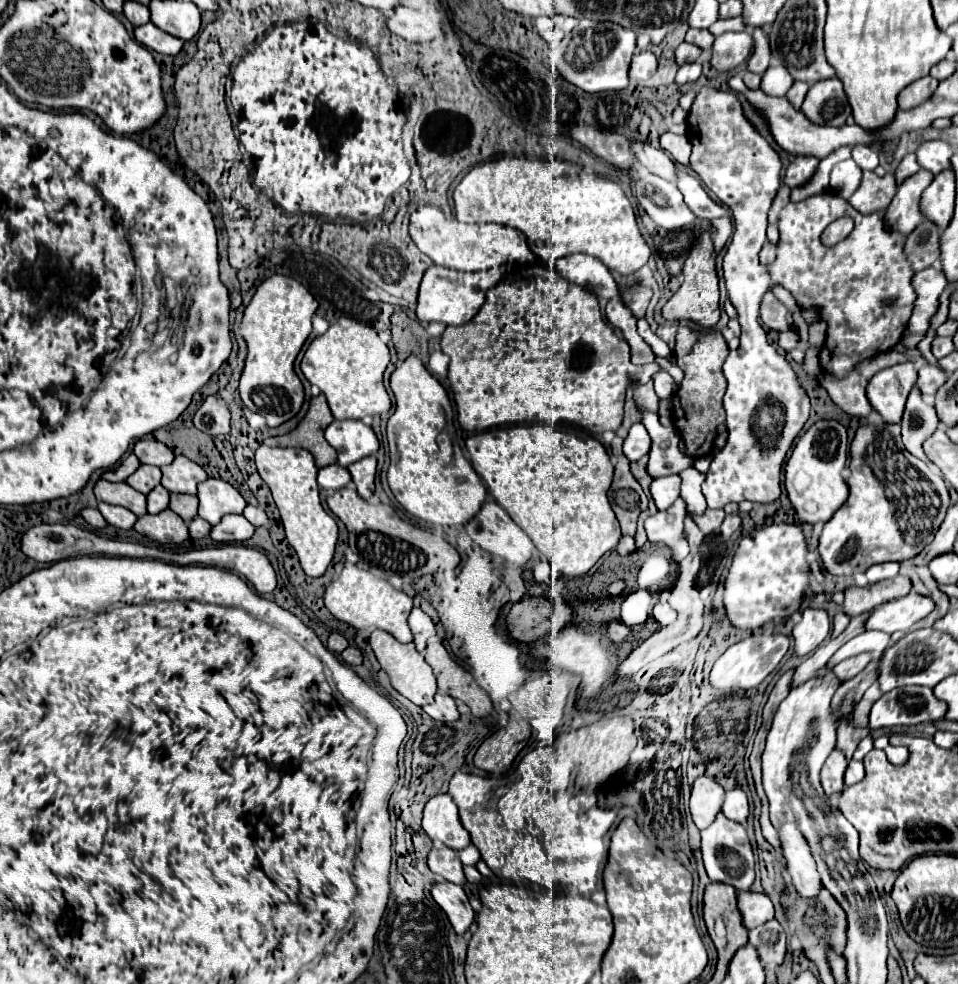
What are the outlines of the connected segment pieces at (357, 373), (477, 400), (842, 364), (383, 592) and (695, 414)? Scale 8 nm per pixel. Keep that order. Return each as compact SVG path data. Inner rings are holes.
M340 317L324 335L310 343L300 367L304 377L324 393L334 419L344 421L364 419L366 415L386 415L390 411L390 397L382 385L388 361L390 351L370 325Z
M526 265L524 275L508 273L498 285L488 289L486 301L484 301L480 313L472 321L468 321L468 325L446 327L446 331L442 333L440 347L450 357L448 379L452 383L452 391L454 391L458 421L460 421L462 429L466 429L466 431L482 432L486 429L502 426L504 423L548 423L548 425L554 425L558 421L576 423L596 435L600 435L604 431L616 431L622 423L622 407L624 407L626 391L634 383L636 385L648 383L648 379L652 375L652 371L646 371L646 367L632 365L630 347L628 347L626 339L620 339L614 335L614 329L604 321L600 307L598 307L598 299L592 297L592 293L588 293L586 289L580 289L578 285L568 285L568 281L564 281L560 277L552 277L552 273L540 273L540 265Z
M820 193L816 197L808 197L798 203L788 203L780 213L780 221L778 221L780 243L776 247L776 261L768 267L768 271L774 281L778 281L782 287L786 287L794 295L794 299L798 301L798 305L802 309L816 307L820 313L820 319L828 321L826 343L820 351L820 365L822 365L822 369L826 369L834 375L844 377L856 363L870 359L878 353L890 351L902 339L902 331L906 329L912 307L914 307L916 293L910 285L910 277L914 271L910 269L908 259L904 259L904 253L902 253L904 235L900 235L896 231L886 231L886 225L882 219L884 219L884 213L862 215L836 193ZM840 217L854 219L852 233L838 245L824 247L820 241L821 233L828 223L832 223ZM884 295L896 297L896 303L882 305Z
M346 563L342 573L326 587L324 603L338 621L344 621L354 629L384 629L400 643L412 641L412 631L406 621L412 611L412 599L406 593L396 591L386 579L374 577L352 563Z
M680 327L674 347L676 363L684 371L684 381L672 399L674 411L672 419L680 435L686 439L686 453L690 457L704 457L714 451L714 441L718 435L718 425L724 425L722 397L726 391L726 379L722 375L722 365L728 357L728 345L718 331L700 331L690 327Z

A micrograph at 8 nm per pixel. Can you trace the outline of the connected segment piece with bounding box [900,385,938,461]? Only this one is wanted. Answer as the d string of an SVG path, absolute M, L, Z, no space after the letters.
M916 385L908 395L906 411L904 411L900 425L902 425L902 441L906 449L918 459L928 461L924 457L922 443L924 443L924 437L928 437L928 433L932 433L938 427L938 417L936 417L934 407L922 401L922 395L916 389Z

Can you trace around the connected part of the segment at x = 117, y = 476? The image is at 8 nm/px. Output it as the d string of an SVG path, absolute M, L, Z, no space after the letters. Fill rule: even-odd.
M130 453L116 469L102 473L102 479L106 479L106 481L126 481L138 467L140 467L140 461L134 457L134 453Z

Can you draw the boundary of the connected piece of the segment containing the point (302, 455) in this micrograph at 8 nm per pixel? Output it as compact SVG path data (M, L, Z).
M260 445L256 449L256 467L260 477L272 491L272 497L282 517L286 539L296 549L304 573L310 577L322 577L334 557L338 525L320 503L320 491L316 483L318 467L314 465L312 453L308 453L306 449L282 449Z

